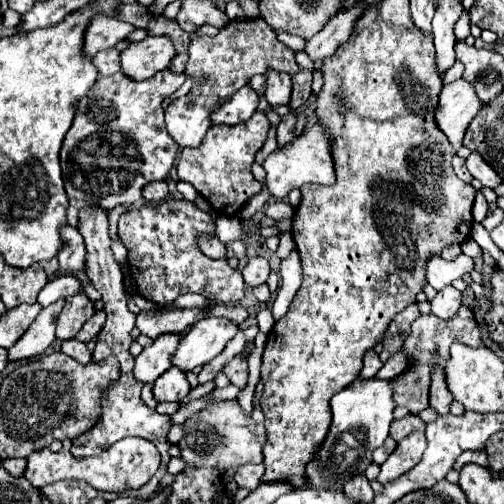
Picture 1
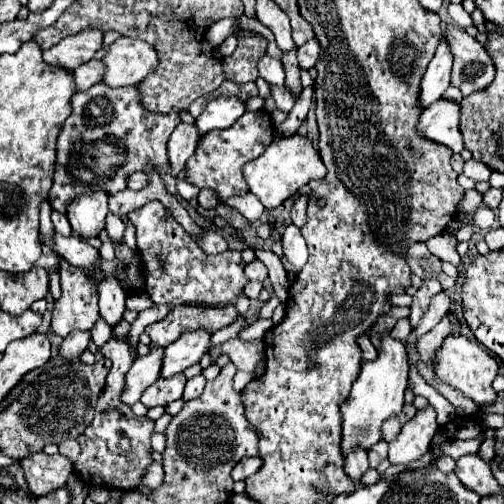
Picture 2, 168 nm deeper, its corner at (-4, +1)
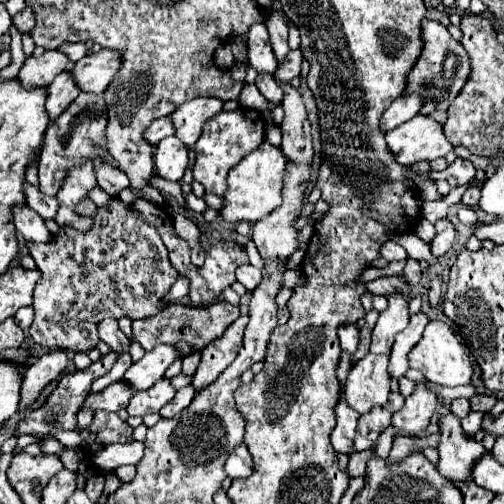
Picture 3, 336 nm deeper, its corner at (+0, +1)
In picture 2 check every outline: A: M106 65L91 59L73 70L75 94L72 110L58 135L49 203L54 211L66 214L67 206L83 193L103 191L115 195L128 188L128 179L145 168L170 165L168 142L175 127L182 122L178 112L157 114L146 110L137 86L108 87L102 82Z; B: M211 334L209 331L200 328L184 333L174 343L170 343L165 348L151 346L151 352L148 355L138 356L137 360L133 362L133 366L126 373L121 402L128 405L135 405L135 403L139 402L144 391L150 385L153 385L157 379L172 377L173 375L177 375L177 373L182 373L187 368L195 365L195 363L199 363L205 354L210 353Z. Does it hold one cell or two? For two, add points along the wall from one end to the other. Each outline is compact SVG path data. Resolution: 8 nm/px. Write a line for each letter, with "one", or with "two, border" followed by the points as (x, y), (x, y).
A: two, border (101, 81), (98, 80), (87, 89), (76, 92)
B: two, border (164, 348), (161, 358), (161, 377)

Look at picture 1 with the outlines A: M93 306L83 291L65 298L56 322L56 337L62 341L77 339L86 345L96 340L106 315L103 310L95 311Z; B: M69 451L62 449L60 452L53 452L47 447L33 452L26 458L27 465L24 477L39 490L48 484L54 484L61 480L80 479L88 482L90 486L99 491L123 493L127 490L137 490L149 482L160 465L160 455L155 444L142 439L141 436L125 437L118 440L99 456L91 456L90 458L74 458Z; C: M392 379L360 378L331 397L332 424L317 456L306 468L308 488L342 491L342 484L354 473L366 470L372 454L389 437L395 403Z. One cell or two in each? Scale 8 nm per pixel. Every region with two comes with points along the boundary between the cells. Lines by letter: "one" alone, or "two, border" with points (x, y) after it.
A: two, border (95, 311), (73, 336), (74, 338)
B: one
C: one

